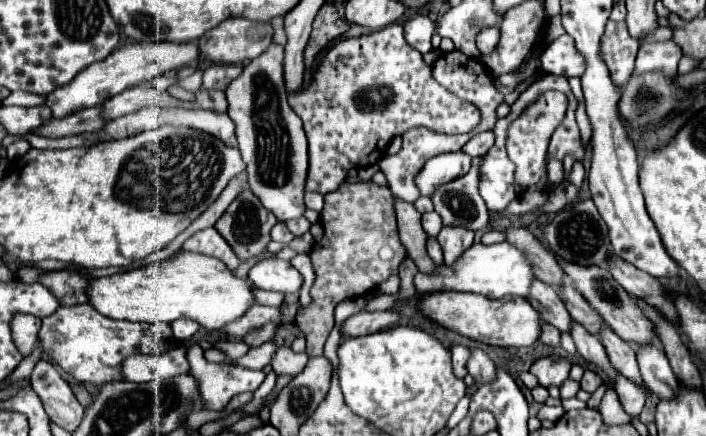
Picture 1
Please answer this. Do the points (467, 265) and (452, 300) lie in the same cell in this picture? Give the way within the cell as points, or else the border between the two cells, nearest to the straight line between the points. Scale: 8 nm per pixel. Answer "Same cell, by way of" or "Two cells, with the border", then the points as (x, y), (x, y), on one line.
Two cells, with the border (419, 297), (433, 292), (452, 290), (477, 293), (489, 297), (490, 299), (501, 299), (509, 296), (528, 298)

